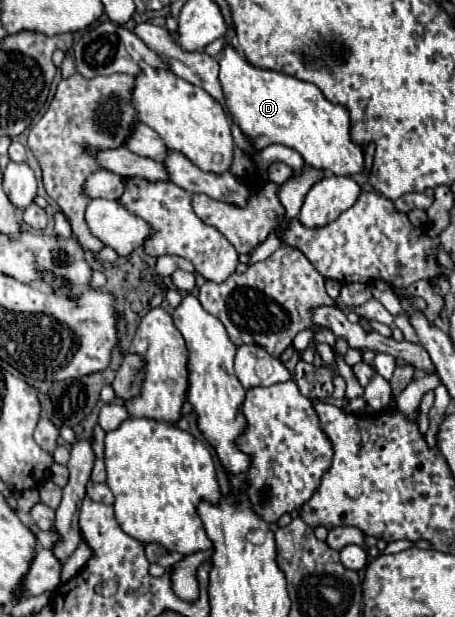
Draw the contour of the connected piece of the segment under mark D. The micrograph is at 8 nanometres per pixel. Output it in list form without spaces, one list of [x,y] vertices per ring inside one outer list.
[[[225,46],[219,66],[219,80],[227,98],[227,108],[243,134],[253,138],[257,150],[271,144],[283,144],[297,150],[307,166],[329,170],[337,176],[363,174],[363,146],[351,142],[351,120],[345,106],[325,100],[315,84],[249,64],[241,52],[231,46]]]

